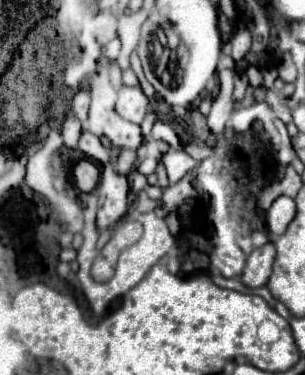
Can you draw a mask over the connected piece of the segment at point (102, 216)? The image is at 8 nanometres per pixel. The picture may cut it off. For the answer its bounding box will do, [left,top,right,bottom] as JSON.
[96,168,128,230]

